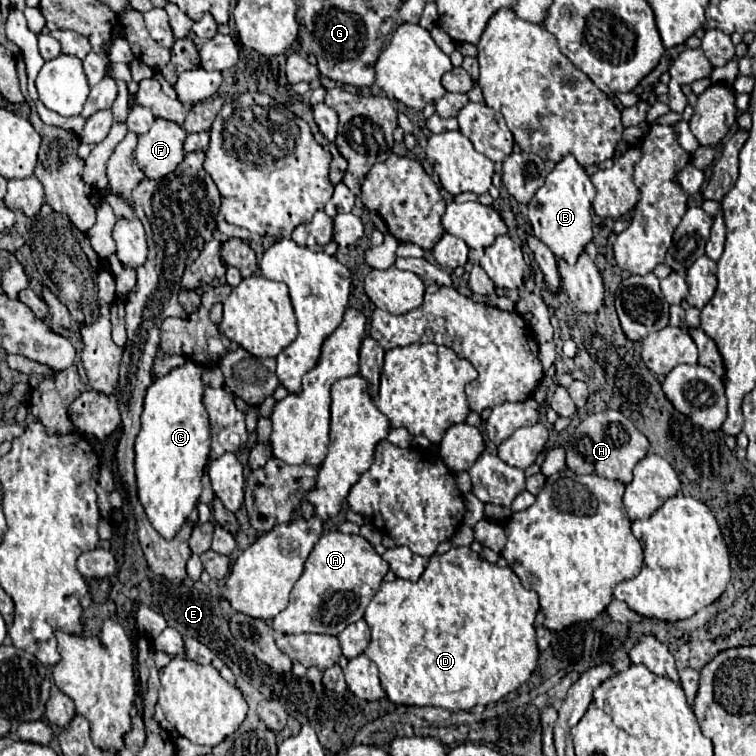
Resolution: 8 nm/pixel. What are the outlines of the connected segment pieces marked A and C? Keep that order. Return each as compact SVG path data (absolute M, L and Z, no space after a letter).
M328 531L320 537L306 561L302 577L296 581L288 607L274 617L274 631L280 633L326 633L338 635L350 623L364 617L364 611L376 595L388 563L374 551L374 547L360 535L344 535Z
M188 361L184 367L170 371L170 375L156 379L148 387L144 399L142 429L136 437L136 485L138 485L138 499L146 511L148 521L164 539L176 537L176 533L196 507L202 493L200 479L204 475L204 467L208 465L208 455L210 455L210 423L202 403L204 385L200 375L202 367Z

